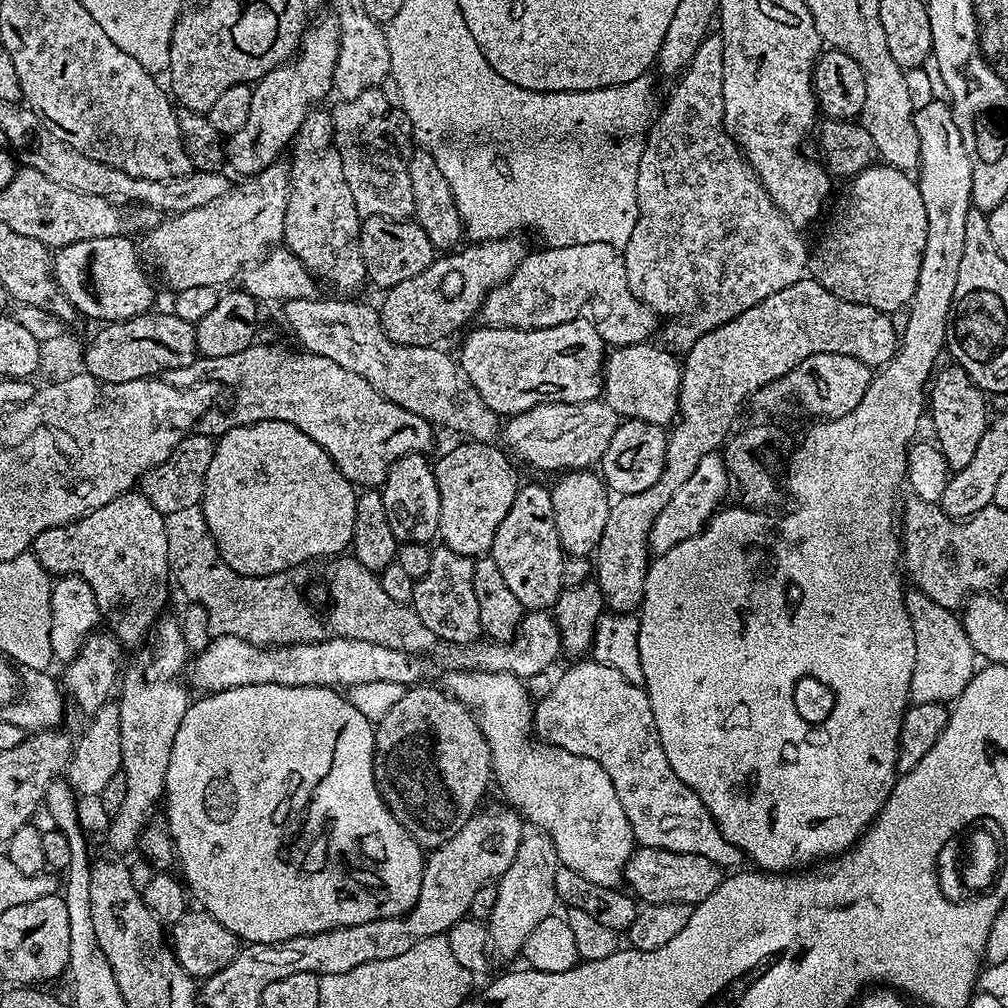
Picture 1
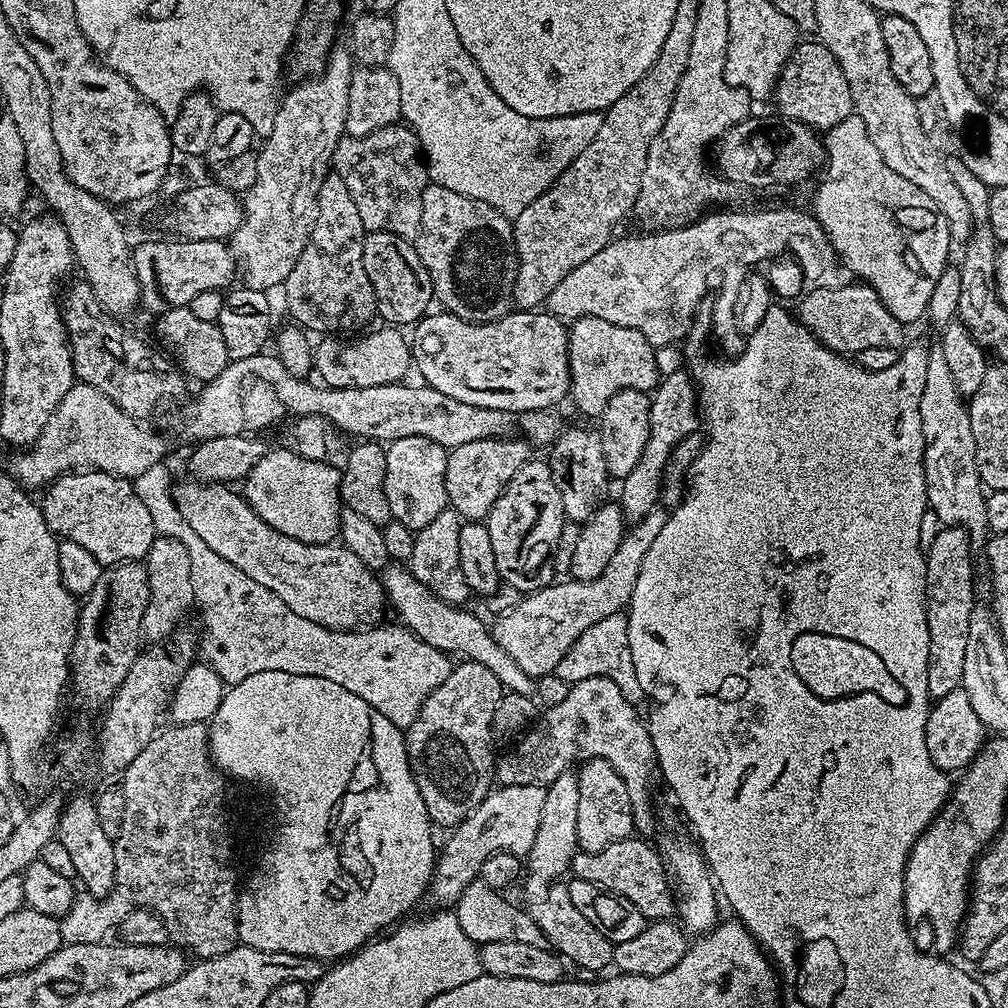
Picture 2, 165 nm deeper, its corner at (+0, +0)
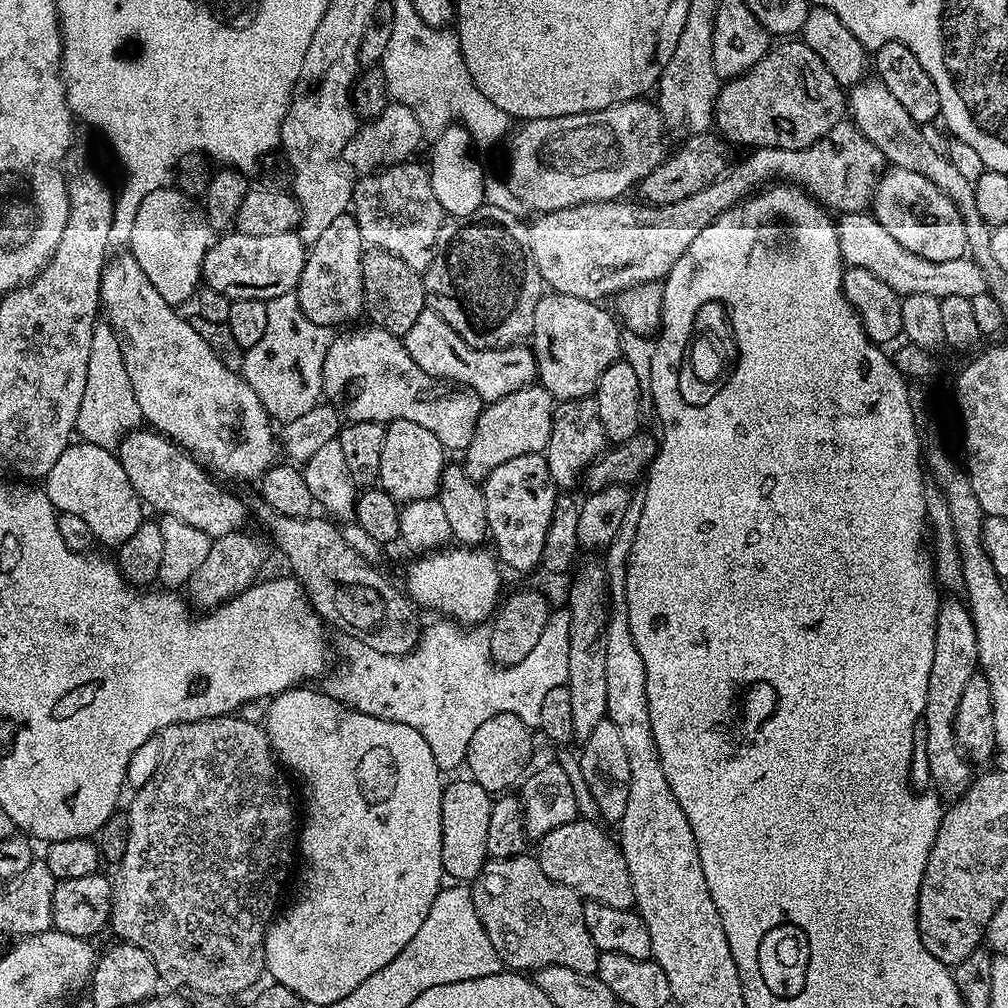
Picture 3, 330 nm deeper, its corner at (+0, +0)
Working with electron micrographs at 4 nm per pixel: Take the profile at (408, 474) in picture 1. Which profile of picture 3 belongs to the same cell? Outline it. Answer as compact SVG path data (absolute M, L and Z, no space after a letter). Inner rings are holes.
M394 420L385 427L384 441L382 442L382 466L380 467L379 487L384 489L386 494L390 494L401 505L406 505L418 498L433 498L439 493L440 479L444 473L446 463L446 449L426 426L418 426L418 422L409 420Z

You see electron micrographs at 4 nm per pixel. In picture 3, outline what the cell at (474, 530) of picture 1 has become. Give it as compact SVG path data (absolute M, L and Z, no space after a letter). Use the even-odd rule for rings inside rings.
M539 382L527 384L522 390L506 394L506 398L491 401L480 413L468 447L463 449L462 463L469 478L483 482L502 462L518 458L518 454L543 453L550 442L554 401Z

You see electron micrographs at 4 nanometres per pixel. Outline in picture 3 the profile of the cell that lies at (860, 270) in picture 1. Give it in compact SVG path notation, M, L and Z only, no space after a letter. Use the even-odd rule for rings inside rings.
M889 167L876 184L870 212L878 222L882 222L882 226L886 226L893 238L902 242L902 246L922 258L948 262L950 258L967 253L966 226L958 206L945 192L938 190L930 178L922 178L922 174L914 174L914 170Z

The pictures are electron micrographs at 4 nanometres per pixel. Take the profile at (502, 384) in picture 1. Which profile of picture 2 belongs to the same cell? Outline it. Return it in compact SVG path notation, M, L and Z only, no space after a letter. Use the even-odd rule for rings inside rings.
M436 310L426 314L421 320L417 320L410 332L410 351L414 361L415 371L420 371L419 379L425 385L434 390L442 390L442 394L450 394L450 398L458 398L458 402L470 402L470 406L486 406L490 410L502 410L513 414L526 412L539 412L541 410L552 410L552 407L560 399L569 395L572 387L572 367L568 365L568 328L565 321L559 316L552 315L547 310L513 310L501 320L495 320L489 324L471 324L462 318L458 318L452 312Z

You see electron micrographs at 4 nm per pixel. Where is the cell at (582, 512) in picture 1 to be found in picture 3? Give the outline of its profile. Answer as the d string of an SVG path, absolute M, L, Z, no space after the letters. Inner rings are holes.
M592 396L573 400L561 400L552 409L552 429L546 449L552 483L560 490L572 490L581 483L590 465L604 455L606 437L602 430L602 418L598 418L598 406Z

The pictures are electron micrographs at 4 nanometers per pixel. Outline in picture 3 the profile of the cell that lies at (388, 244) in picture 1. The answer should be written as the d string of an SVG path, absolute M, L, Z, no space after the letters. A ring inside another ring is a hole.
M365 247L362 258L362 286L364 287L364 312L377 328L385 328L398 337L404 335L418 322L418 314L426 310L424 281L421 273L410 270L402 258L394 258L381 248Z

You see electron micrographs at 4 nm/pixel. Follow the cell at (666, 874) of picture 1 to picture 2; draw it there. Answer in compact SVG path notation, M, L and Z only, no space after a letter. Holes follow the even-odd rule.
M629 838L606 846L606 850L577 851L572 858L571 875L577 880L594 882L594 886L634 902L634 906L642 910L645 921L671 920L678 912L674 885L659 851L648 843L644 838Z

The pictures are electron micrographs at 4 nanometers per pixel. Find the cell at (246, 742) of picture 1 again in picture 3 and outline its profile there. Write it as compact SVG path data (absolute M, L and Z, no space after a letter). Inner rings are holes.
M312 686L288 688L271 697L268 706L266 731L272 743L272 751L281 765L293 777L296 775L300 779L301 786L304 787L302 823L298 828L298 860L299 863L300 860L304 863L304 869L300 872L304 893L284 913L281 911L272 923L267 925L264 933L264 967L267 975L269 977L272 975L271 979L275 983L286 986L286 990L294 990L294 994L298 994L298 998L303 1000L305 1005L330 1006L338 1002L338 998L346 998L346 994L358 990L358 986L362 986L362 982L366 982L370 974L378 974L382 966L390 966L390 962L394 962L394 958L398 958L398 954L406 950L410 926L426 918L426 914L430 914L430 906L442 887L440 879L444 880L446 876L442 864L442 814L440 813L445 787L442 781L440 782L442 770L434 762L434 754L430 754L430 745L427 744L426 738L422 738L422 734L418 734L414 726L406 726L402 722L386 722L382 718L356 712L347 704L337 702L334 697L328 695L327 691L315 692Z

